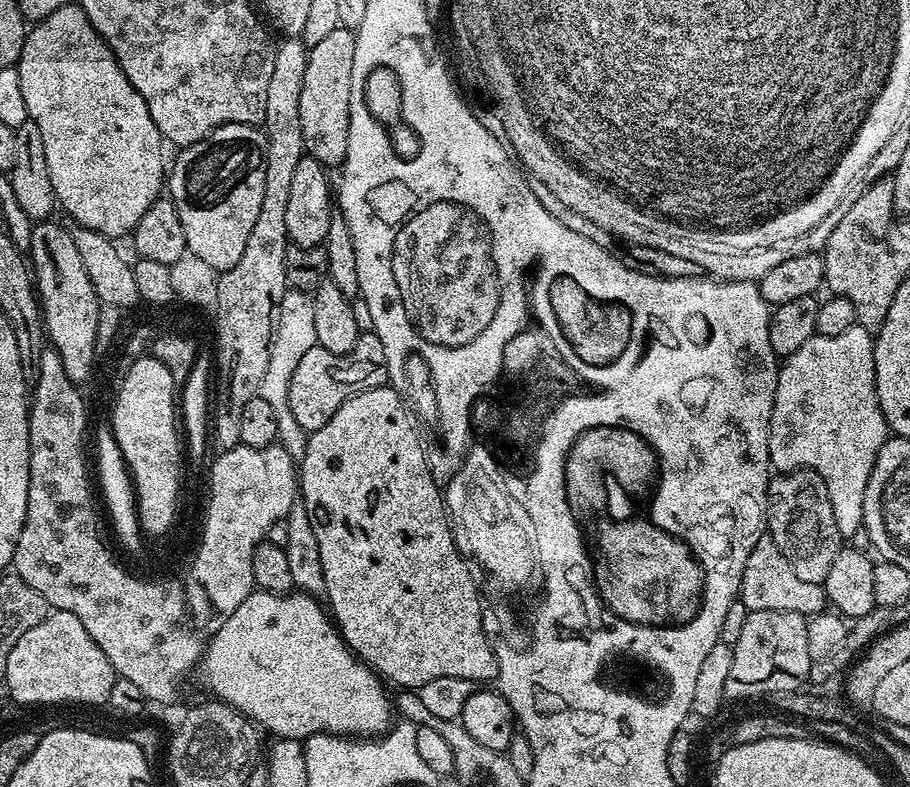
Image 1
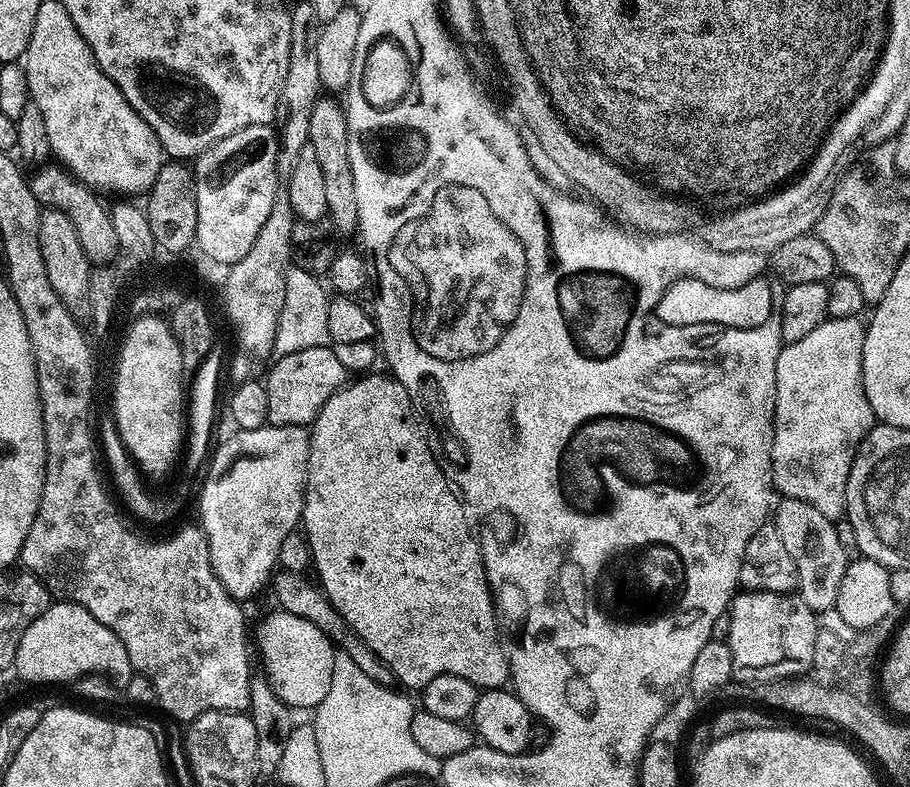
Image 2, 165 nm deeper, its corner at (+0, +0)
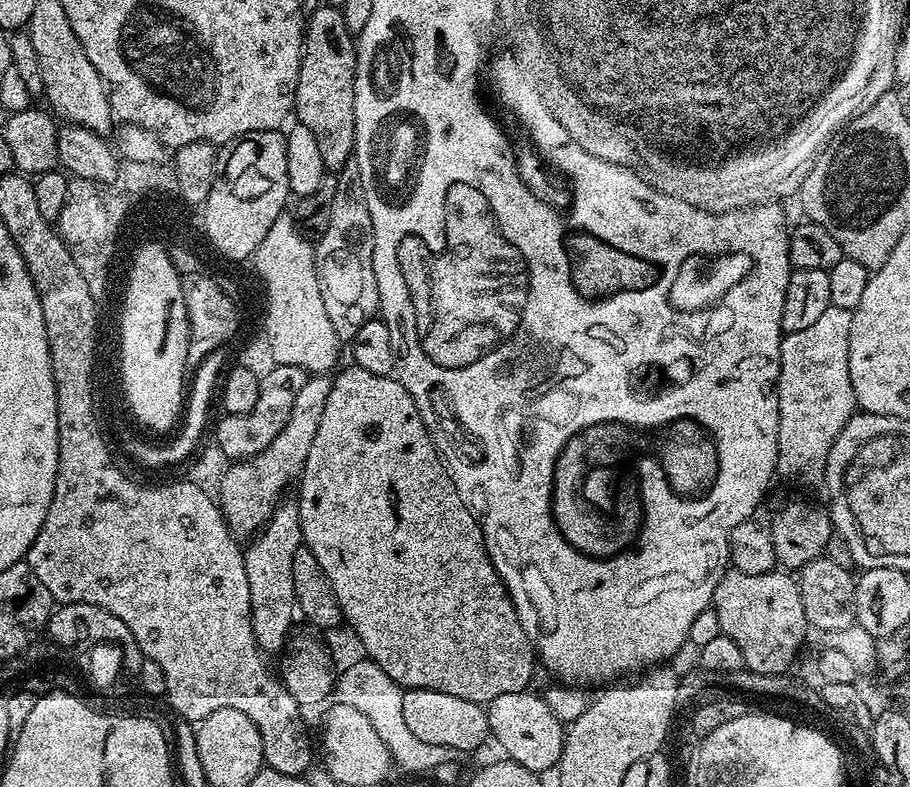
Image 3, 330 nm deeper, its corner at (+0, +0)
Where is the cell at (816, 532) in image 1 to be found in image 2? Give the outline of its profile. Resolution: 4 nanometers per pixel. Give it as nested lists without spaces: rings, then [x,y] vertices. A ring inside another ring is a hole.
[[[787,498],[775,505],[774,523],[778,534],[782,534],[786,551],[790,553],[790,558],[794,558],[794,566],[798,570],[798,595],[817,614],[835,609],[838,588],[842,586],[842,574],[846,574],[846,566],[850,563],[850,555],[848,556],[839,534],[836,533],[837,525],[822,518],[822,514],[814,510],[814,506]]]

